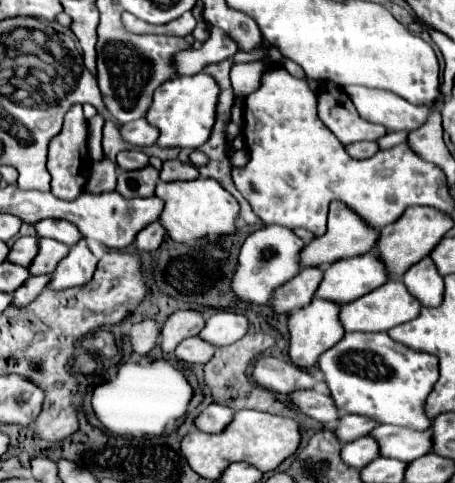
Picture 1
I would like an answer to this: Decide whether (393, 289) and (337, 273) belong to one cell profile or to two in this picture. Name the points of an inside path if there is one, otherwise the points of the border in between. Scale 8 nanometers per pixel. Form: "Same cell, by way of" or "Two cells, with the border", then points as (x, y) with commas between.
Two cells, with the border (343, 305), (373, 292), (392, 278)

